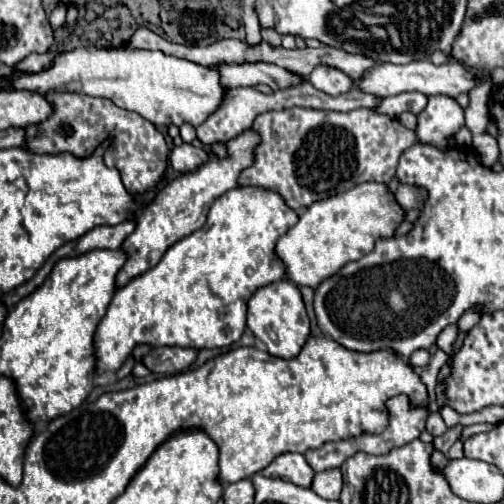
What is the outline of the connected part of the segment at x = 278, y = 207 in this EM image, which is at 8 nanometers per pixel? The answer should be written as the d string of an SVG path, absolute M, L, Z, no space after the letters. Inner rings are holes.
M236 187L224 193L210 209L208 221L200 231L176 241L160 259L160 263L148 269L144 275L132 279L126 287L118 289L108 315L100 321L94 335L94 359L96 373L118 371L132 355L136 345L148 343L150 347L192 347L192 349L216 349L234 345L244 329L248 315L248 299L258 287L266 287L284 279L284 263L274 255L276 239L282 237L298 221L296 213L286 207L284 199L266 189Z

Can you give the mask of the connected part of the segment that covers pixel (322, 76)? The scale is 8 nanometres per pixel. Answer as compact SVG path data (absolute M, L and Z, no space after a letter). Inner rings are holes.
M318 65L310 73L308 79L316 89L320 89L328 95L342 95L342 93L348 93L352 89L352 79L334 67Z

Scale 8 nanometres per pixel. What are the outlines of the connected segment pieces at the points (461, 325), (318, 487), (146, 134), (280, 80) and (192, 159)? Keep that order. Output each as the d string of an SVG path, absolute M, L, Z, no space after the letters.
M466 311L460 321L458 321L458 331L470 331L480 319L480 313L478 311Z
M328 469L328 471L316 473L310 489L324 499L338 499L342 485L344 485L342 471L340 469Z
M46 93L46 99L52 103L54 113L38 123L36 127L26 127L26 147L36 153L64 153L72 151L76 157L86 157L98 143L102 143L108 135L114 137L112 147L106 151L104 161L108 167L116 167L122 175L122 181L128 191L144 193L160 181L166 163L168 163L168 147L162 133L146 121L142 115L134 111L126 111L116 107L112 101L102 97L78 95L78 93Z
M220 63L220 67L212 67L214 71L220 73L220 85L224 89L230 89L230 87L256 87L260 83L272 87L274 91L278 89L284 89L288 85L294 85L298 83L298 75L282 69L282 67L276 67L274 63Z
M182 143L172 149L170 153L170 165L180 173L190 173L196 167L204 165L208 161L208 153L202 147L194 147L190 143Z

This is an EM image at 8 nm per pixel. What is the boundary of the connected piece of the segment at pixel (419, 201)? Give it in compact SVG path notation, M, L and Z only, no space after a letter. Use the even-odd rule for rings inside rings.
M399 185L395 198L398 204L406 210L420 209L424 204L424 199L426 199L425 191L420 187L412 187L410 185Z

